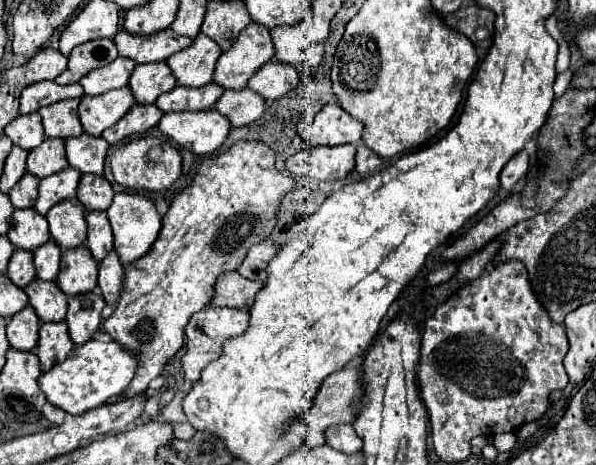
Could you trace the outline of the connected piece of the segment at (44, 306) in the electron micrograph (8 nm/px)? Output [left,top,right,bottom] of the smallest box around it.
[24,278,68,322]

